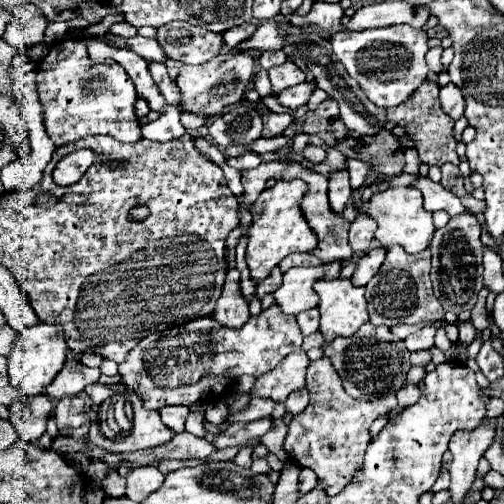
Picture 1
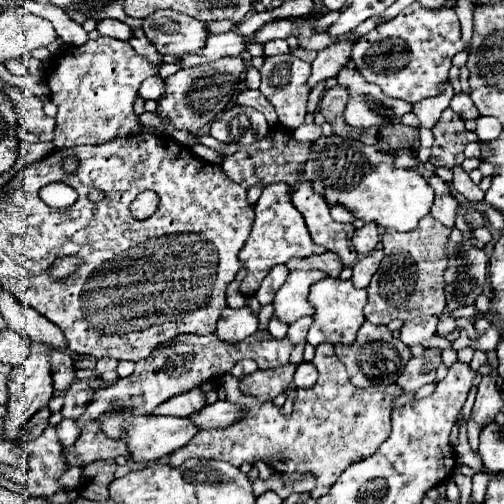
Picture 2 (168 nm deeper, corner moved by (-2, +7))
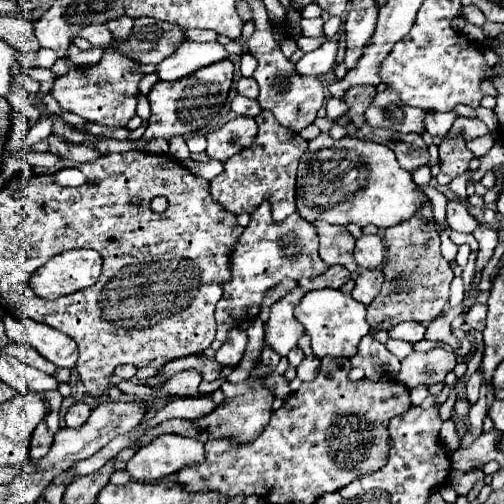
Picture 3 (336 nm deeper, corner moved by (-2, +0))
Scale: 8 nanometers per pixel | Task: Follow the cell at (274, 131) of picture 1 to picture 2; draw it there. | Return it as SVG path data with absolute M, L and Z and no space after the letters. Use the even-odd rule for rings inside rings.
M242 88L240 94L236 96L236 104L238 104L238 106L250 106L250 108L260 110L260 112L266 116L266 120L268 120L270 126L276 126L276 124L278 124L278 118L276 118L276 112L274 112L272 104L268 104L268 100L260 94L260 90Z

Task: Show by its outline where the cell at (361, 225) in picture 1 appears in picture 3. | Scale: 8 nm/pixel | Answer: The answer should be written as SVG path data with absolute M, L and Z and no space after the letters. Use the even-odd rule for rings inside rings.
M362 235L356 241L354 249L354 259L362 269L372 269L378 267L384 261L384 243L380 235Z

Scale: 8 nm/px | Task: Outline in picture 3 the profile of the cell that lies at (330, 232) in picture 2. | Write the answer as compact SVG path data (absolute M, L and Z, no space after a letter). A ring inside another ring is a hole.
M314 221L320 239L320 257L328 265L344 265L348 271L356 271L358 265L352 257L354 237L342 225L330 225L326 221Z

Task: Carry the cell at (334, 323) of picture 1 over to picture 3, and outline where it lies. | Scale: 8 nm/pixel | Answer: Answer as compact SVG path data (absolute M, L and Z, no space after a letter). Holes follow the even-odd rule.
M316 289L304 295L296 307L296 319L304 323L306 333L312 339L312 351L316 357L352 357L360 339L370 331L366 323L366 305L352 299L350 293L340 289Z

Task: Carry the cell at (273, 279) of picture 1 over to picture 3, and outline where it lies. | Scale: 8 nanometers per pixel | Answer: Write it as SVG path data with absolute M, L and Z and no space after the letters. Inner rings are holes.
M284 279L284 281L280 281L276 287L272 287L272 289L264 295L264 303L262 303L262 307L260 307L260 315L258 315L264 323L268 321L268 313L270 313L272 303L276 303L278 299L282 299L292 287L296 287L296 281L292 281L292 279Z

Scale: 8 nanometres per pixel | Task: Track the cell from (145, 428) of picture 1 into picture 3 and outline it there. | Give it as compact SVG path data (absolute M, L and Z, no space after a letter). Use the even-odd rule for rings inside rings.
M160 435L148 445L136 449L134 457L126 463L130 477L142 483L152 483L170 473L180 471L188 463L204 459L204 443L184 435Z

